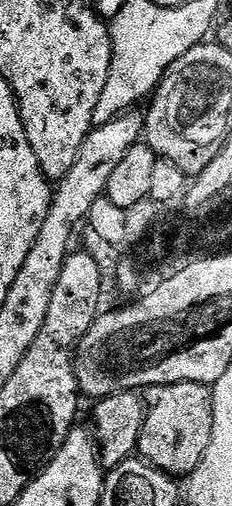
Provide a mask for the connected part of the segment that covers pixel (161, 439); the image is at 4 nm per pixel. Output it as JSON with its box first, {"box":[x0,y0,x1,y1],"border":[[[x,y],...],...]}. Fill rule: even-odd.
{"box":[137,382,213,476],"border":[[[194,382],[151,386],[144,391],[147,403],[141,439],[137,441],[140,457],[150,466],[174,476],[193,474],[211,444],[213,431],[213,391]]]}

